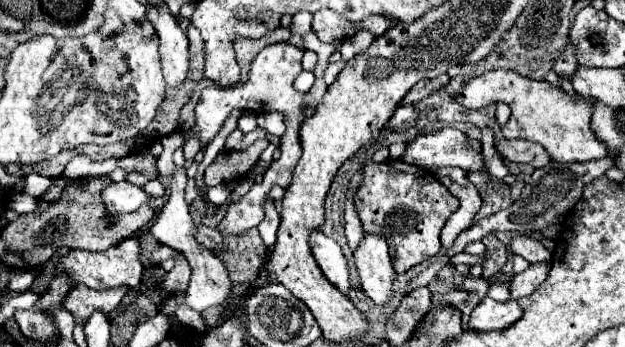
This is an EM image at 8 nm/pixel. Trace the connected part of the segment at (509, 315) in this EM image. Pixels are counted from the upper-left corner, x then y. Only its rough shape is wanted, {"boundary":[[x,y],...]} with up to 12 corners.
{"boundary":[[485,297],[469,331],[501,331],[523,315],[517,301]]}

